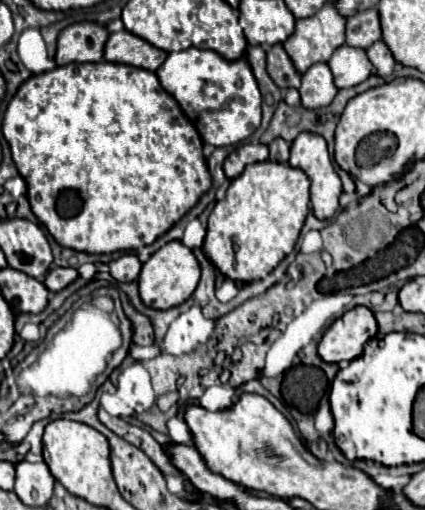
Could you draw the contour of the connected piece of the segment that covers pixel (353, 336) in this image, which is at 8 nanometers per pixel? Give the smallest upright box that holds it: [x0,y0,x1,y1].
[318,307,378,363]

